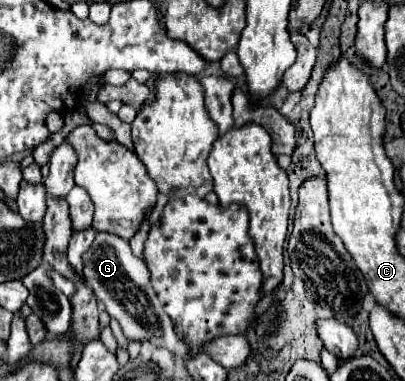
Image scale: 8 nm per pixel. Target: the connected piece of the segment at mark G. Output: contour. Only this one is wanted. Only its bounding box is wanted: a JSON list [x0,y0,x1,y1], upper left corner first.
[82,233,192,359]

